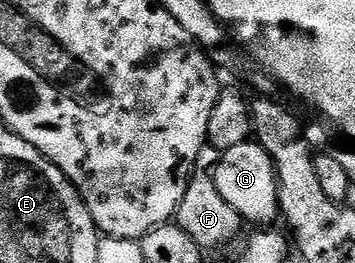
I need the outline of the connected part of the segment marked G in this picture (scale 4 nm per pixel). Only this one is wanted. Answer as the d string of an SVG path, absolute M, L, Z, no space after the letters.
M249 139L238 143L238 147L223 150L215 174L218 195L222 195L222 199L226 199L226 203L230 203L230 207L234 207L249 226L268 227L275 217L281 216L276 168L270 155L266 155L264 148L255 140Z

